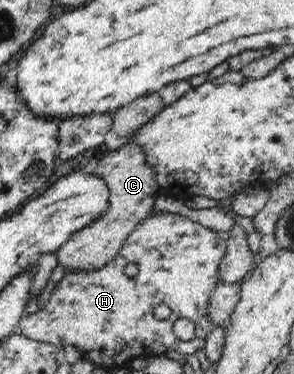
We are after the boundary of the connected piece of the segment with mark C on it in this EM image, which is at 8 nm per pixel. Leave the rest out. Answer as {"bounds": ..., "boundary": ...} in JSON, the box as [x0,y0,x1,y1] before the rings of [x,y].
{"bounds":[56,143,159,273],"boundary":[[[129,143],[124,144],[116,151],[107,151],[94,159],[97,169],[91,174],[101,176],[109,188],[109,209],[107,214],[97,221],[75,231],[71,239],[56,251],[56,261],[63,267],[64,273],[77,273],[77,271],[93,271],[101,269],[109,261],[115,259],[127,236],[135,227],[147,218],[153,209],[153,202],[159,196],[159,184],[155,181],[155,174],[145,161],[145,154],[141,146]]]}

